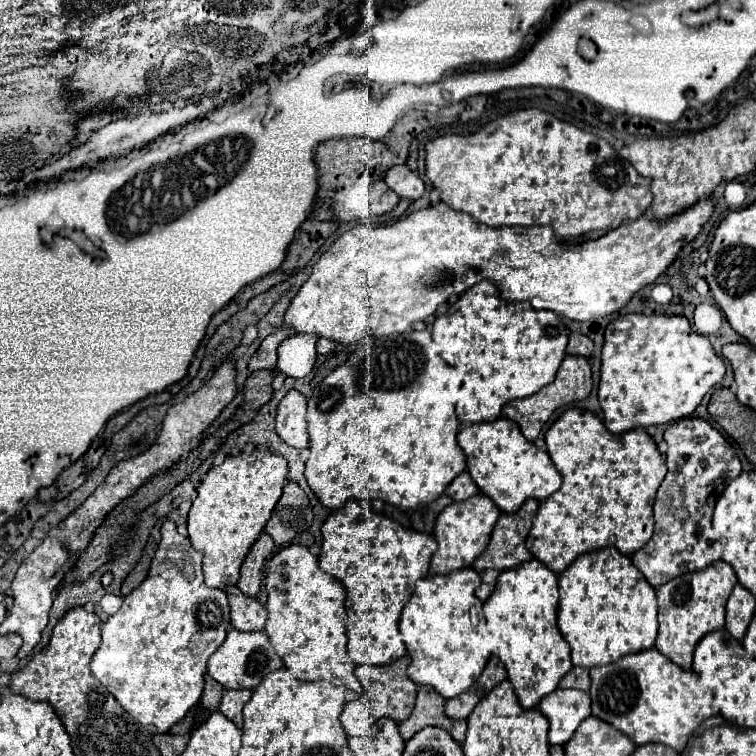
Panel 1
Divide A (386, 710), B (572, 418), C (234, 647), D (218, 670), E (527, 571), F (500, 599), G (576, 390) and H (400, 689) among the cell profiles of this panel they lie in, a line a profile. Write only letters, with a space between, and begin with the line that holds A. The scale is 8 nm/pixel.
A H
B
C D
E F
G

